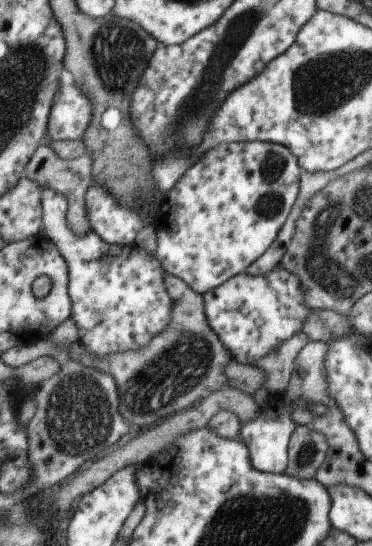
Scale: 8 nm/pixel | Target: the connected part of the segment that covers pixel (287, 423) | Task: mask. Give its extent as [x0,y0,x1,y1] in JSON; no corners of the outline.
[239,391,297,474]

